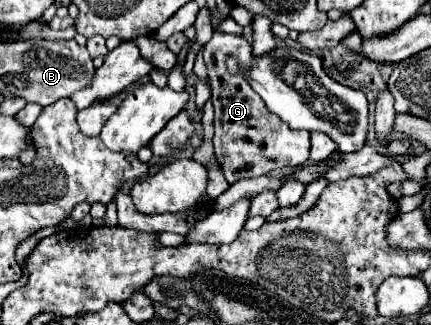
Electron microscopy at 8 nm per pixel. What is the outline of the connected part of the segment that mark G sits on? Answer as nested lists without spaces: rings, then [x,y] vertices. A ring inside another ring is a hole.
[[[214,32],[212,40],[206,44],[204,60],[208,66],[208,78],[212,84],[212,104],[214,104],[214,150],[216,160],[224,172],[228,184],[234,184],[242,178],[262,176],[272,170],[298,168],[306,164],[310,152],[310,132],[292,130],[278,116],[268,112],[260,94],[248,84],[244,74],[228,72],[226,60],[234,56],[238,64],[250,64],[252,46],[244,36]]]

